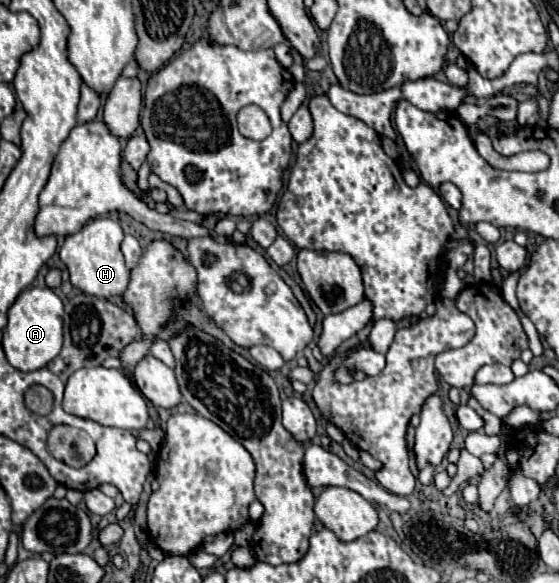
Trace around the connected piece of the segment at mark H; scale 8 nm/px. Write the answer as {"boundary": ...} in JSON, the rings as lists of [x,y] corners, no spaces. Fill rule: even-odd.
{"boundary":[[[108,217],[92,219],[78,233],[68,235],[64,245],[60,247],[58,255],[64,261],[64,265],[68,267],[70,283],[76,289],[80,289],[82,293],[102,297],[102,299],[122,295],[130,281],[130,269],[126,267],[124,255],[120,251],[122,239],[124,239],[122,227]]]}

